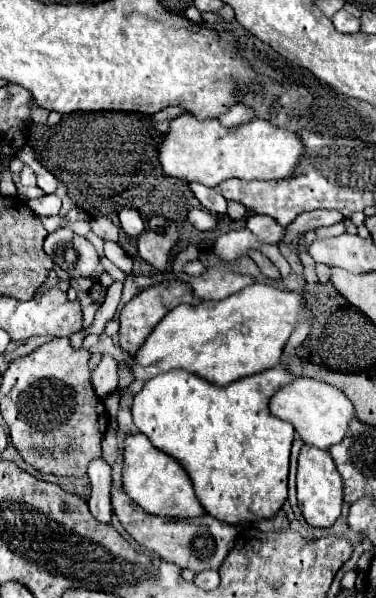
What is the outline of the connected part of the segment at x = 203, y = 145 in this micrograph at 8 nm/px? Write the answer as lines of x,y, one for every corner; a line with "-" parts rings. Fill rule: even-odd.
182,114
170,122
170,132
160,144
162,170
168,176
218,186
228,178
246,180
282,180
296,176
304,156
302,140
266,120
252,118
236,128
226,128
218,120
198,120
192,114

